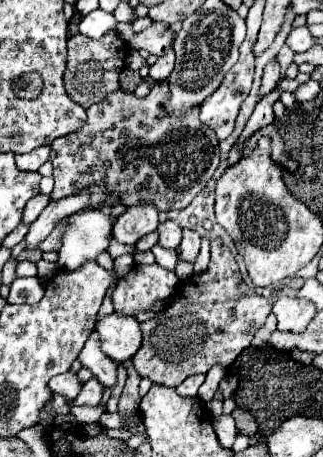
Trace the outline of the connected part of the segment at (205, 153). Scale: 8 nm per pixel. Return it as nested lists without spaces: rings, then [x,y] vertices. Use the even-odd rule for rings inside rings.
[[[156,83],[152,91],[146,97],[136,97],[134,93],[114,91],[106,95],[100,103],[94,103],[88,109],[86,123],[60,139],[56,139],[50,147],[50,161],[54,165],[54,191],[52,199],[62,199],[66,195],[74,195],[74,191],[80,191],[82,187],[88,187],[92,183],[106,183],[112,191],[112,197],[102,205],[116,205],[124,203],[128,207],[138,203],[152,203],[158,211],[170,211],[170,209],[184,209],[190,205],[190,201],[206,187],[206,183],[212,179],[218,163],[220,163],[220,147],[214,131],[206,127],[198,119],[200,107],[194,107],[186,119],[174,119],[164,109],[164,101],[170,97],[168,83]],[[164,119],[168,119],[172,125],[164,125]]]

